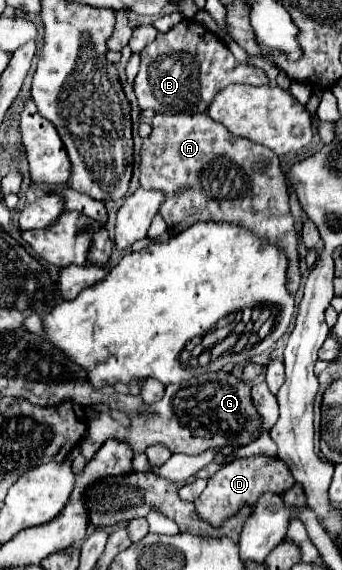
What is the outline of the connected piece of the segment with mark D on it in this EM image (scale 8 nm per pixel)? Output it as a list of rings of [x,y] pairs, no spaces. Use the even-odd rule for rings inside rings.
[[[265,455],[245,457],[225,465],[221,471],[217,471],[213,477],[207,479],[205,491],[195,499],[195,509],[203,521],[207,521],[211,527],[219,527],[223,521],[239,513],[243,505],[253,507],[259,501],[259,497],[263,497],[265,493],[283,495],[293,485],[295,485],[295,479],[291,477],[291,471],[281,459],[265,457]]]

